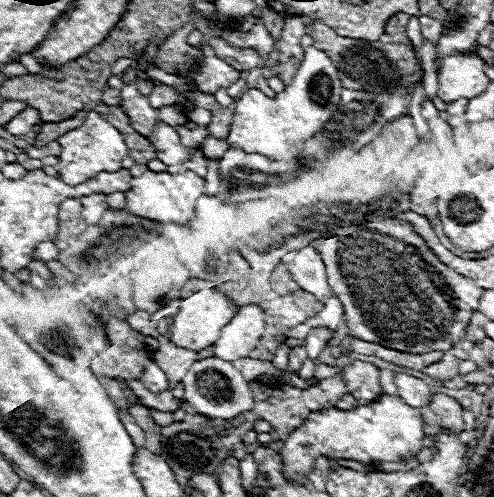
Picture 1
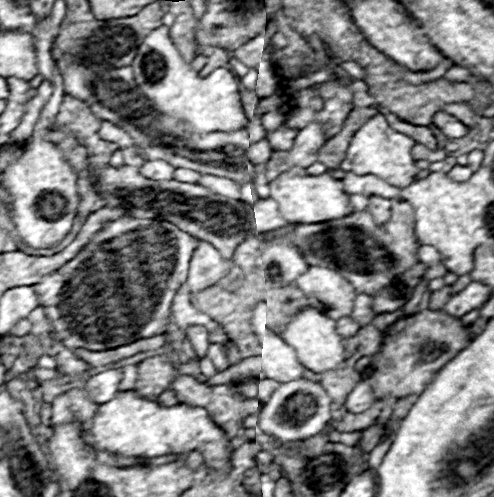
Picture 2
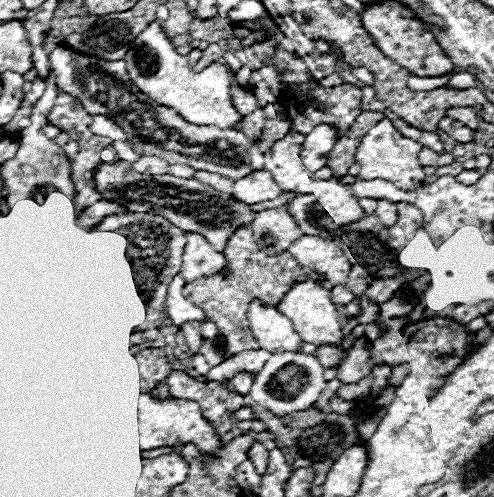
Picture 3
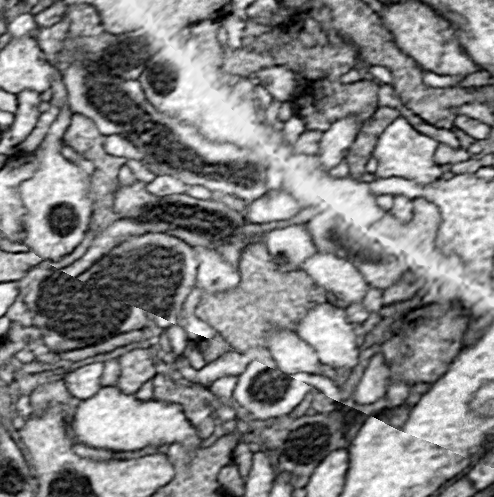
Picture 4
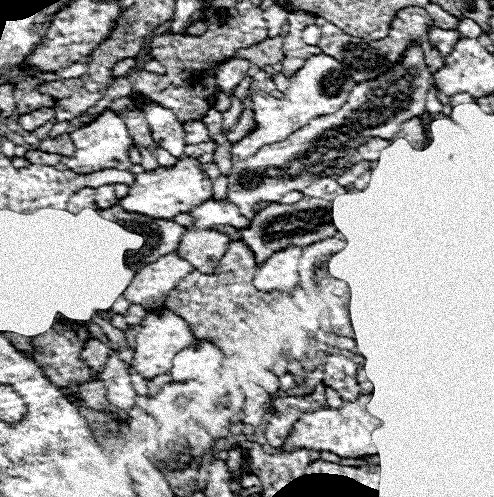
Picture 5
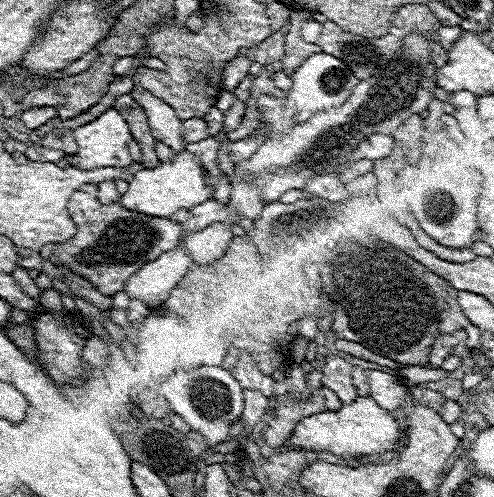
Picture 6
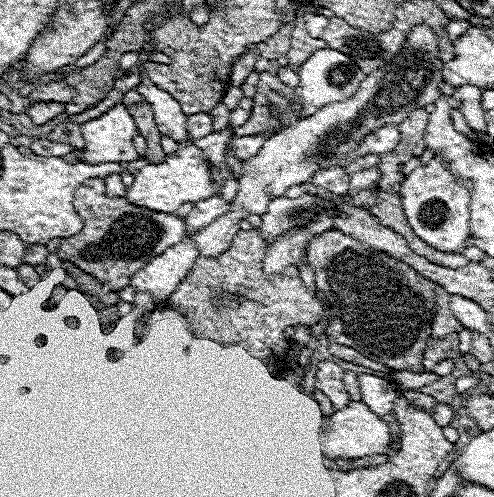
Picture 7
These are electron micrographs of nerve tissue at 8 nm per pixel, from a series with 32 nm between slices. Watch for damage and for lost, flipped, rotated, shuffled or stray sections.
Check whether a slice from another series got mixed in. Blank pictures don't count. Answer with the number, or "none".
none

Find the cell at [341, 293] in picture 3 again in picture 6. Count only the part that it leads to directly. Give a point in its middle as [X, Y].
[138, 310]

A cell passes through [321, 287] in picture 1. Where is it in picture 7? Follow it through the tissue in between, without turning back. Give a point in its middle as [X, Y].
[286, 249]

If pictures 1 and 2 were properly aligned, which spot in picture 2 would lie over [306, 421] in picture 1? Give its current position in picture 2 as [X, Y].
[207, 418]

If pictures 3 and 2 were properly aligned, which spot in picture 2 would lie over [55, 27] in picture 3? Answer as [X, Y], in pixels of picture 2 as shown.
[62, 32]

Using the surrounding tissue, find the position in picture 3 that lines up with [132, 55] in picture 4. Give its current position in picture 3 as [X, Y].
[117, 36]

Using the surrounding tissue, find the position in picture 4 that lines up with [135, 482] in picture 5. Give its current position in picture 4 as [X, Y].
[342, 476]

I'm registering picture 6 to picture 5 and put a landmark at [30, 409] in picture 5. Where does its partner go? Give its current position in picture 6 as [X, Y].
[33, 408]

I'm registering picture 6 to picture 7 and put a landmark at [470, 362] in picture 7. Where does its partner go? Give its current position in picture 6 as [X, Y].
[477, 357]

